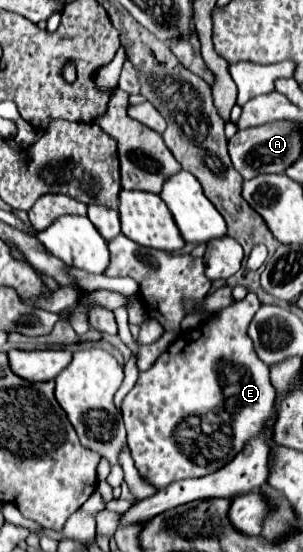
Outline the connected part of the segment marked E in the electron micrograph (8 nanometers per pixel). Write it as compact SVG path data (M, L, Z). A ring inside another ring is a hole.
M249 292L233 306L221 308L215 314L215 320L201 324L195 330L181 332L181 336L149 370L139 372L133 390L123 398L121 412L127 426L127 442L135 468L139 470L141 478L145 478L157 490L163 490L175 480L201 478L217 472L229 464L251 438L263 434L269 422L275 420L275 390L269 382L269 366L257 358L253 342L247 334L247 326L259 306L257 294Z

